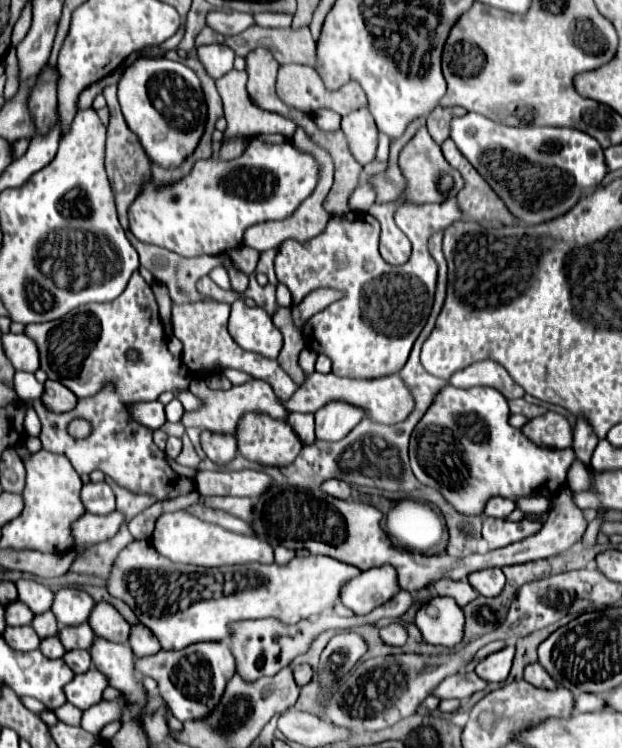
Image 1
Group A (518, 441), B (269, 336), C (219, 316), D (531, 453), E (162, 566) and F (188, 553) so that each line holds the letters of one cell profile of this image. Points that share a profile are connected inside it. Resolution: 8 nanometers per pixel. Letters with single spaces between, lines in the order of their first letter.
A D
B
C
E
F

